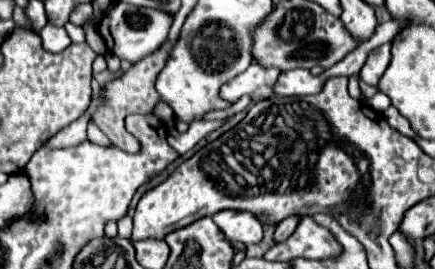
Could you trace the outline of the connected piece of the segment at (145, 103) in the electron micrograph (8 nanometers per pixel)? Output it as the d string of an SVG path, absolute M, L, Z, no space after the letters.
M165 44L161 46L157 52L141 58L139 62L135 62L129 72L125 72L121 78L109 82L105 88L103 88L103 94L107 96L107 102L105 106L101 106L95 114L93 114L93 120L95 124L103 130L103 134L119 148L125 148L125 152L137 152L139 150L139 144L135 138L129 138L125 126L123 126L123 120L127 114L149 114L153 110L153 106L159 102L159 94L155 92L155 76L161 72L165 60L167 60L167 52L171 52L171 46L173 44Z

